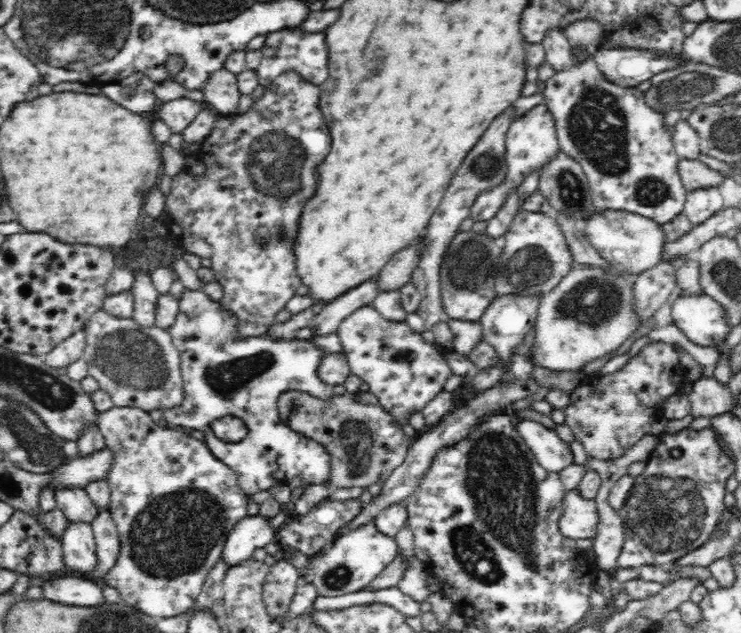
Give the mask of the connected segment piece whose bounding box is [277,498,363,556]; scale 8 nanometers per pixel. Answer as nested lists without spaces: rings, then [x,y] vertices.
[[[359,498],[349,500],[329,500],[318,503],[313,510],[310,510],[306,515],[296,516],[291,522],[286,522],[278,529],[278,543],[281,547],[290,548],[291,550],[300,552],[305,555],[314,556],[318,552],[322,552],[324,548],[329,548],[336,535],[340,532],[340,528],[350,525],[354,518],[357,518],[362,511],[363,505]]]

